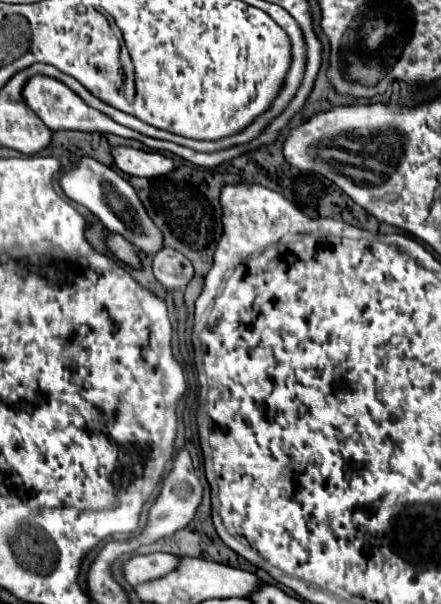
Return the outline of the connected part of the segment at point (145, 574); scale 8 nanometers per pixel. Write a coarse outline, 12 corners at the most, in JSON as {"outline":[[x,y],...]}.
{"outline":[[165,552],[131,556],[123,578],[131,584],[155,580],[179,566]]}

